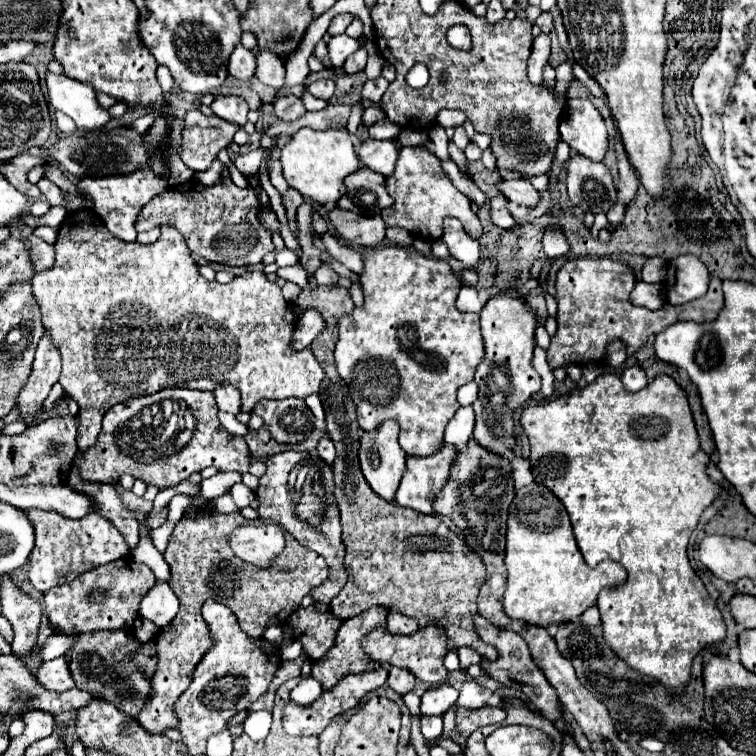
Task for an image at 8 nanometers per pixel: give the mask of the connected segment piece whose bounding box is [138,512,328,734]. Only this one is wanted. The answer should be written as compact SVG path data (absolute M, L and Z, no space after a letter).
M240 512L182 518L168 540L166 562L170 566L170 588L180 600L180 612L166 628L160 630L156 638L158 664L152 676L154 696L144 706L144 712L140 712L138 716L138 724L148 734L164 734L166 730L178 726L174 704L180 698L180 694L188 688L192 672L204 656L208 644L212 644L208 640L208 626L204 624L200 614L204 600L218 598L218 602L232 608L240 622L240 628L248 632L248 636L262 638L266 626L282 622L282 610L286 622L286 618L294 612L294 608L300 606L302 598L310 592L310 588L320 586L328 576L326 560L320 554L300 546L300 542L288 532L284 532L284 552L278 558L274 558L272 566L260 568L240 560L228 544L228 536L232 534L232 530L244 524L246 518Z

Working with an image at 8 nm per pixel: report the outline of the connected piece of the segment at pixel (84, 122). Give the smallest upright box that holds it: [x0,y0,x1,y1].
[46,72,110,130]

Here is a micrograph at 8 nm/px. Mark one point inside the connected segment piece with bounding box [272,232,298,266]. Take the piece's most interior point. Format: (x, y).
(284, 257)

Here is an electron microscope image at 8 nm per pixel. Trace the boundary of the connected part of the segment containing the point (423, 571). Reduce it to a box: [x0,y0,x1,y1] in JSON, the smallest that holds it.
[296,286,496,660]

